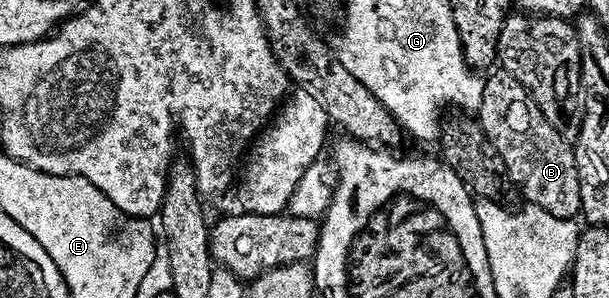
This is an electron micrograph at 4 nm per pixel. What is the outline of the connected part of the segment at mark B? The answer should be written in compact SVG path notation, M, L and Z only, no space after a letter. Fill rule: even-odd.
M503 71L489 72L484 82L478 120L490 143L497 148L506 163L513 186L529 205L537 205L550 215L575 218L580 208L580 169L576 166L573 146L542 115L534 99L514 79Z

